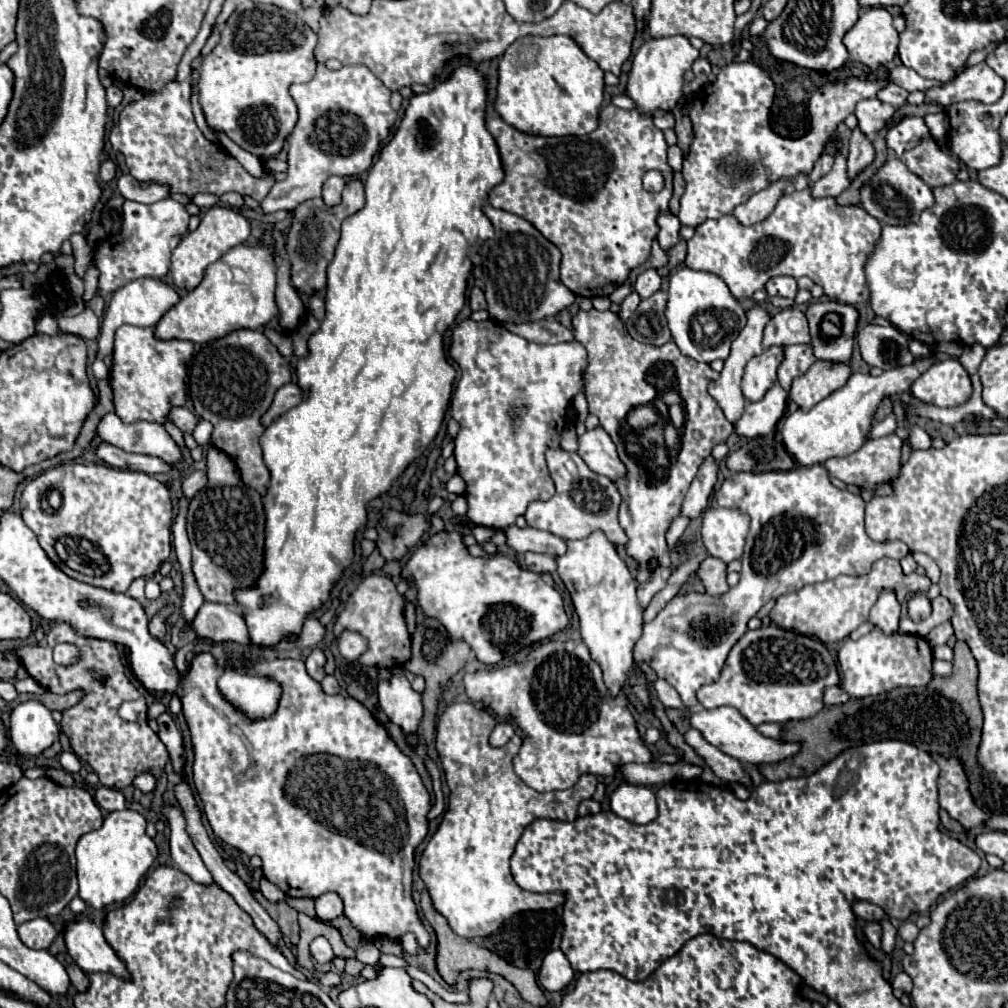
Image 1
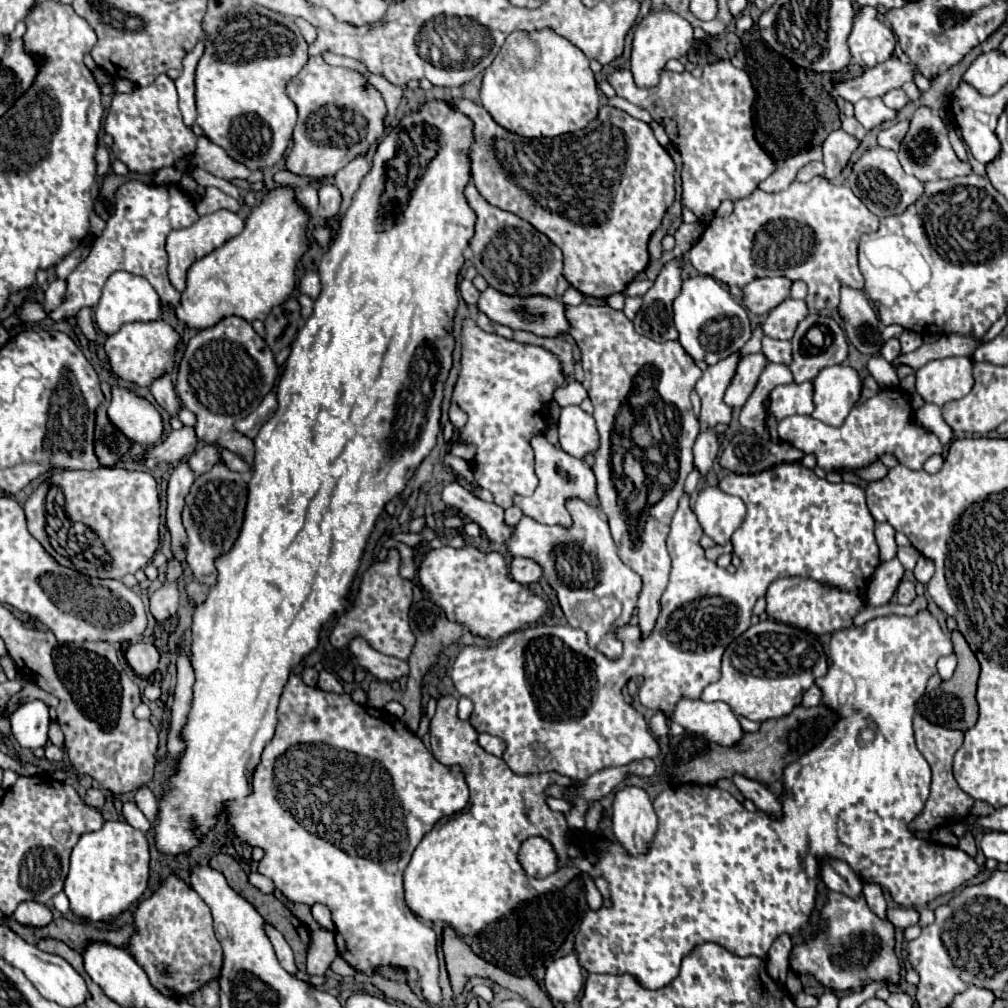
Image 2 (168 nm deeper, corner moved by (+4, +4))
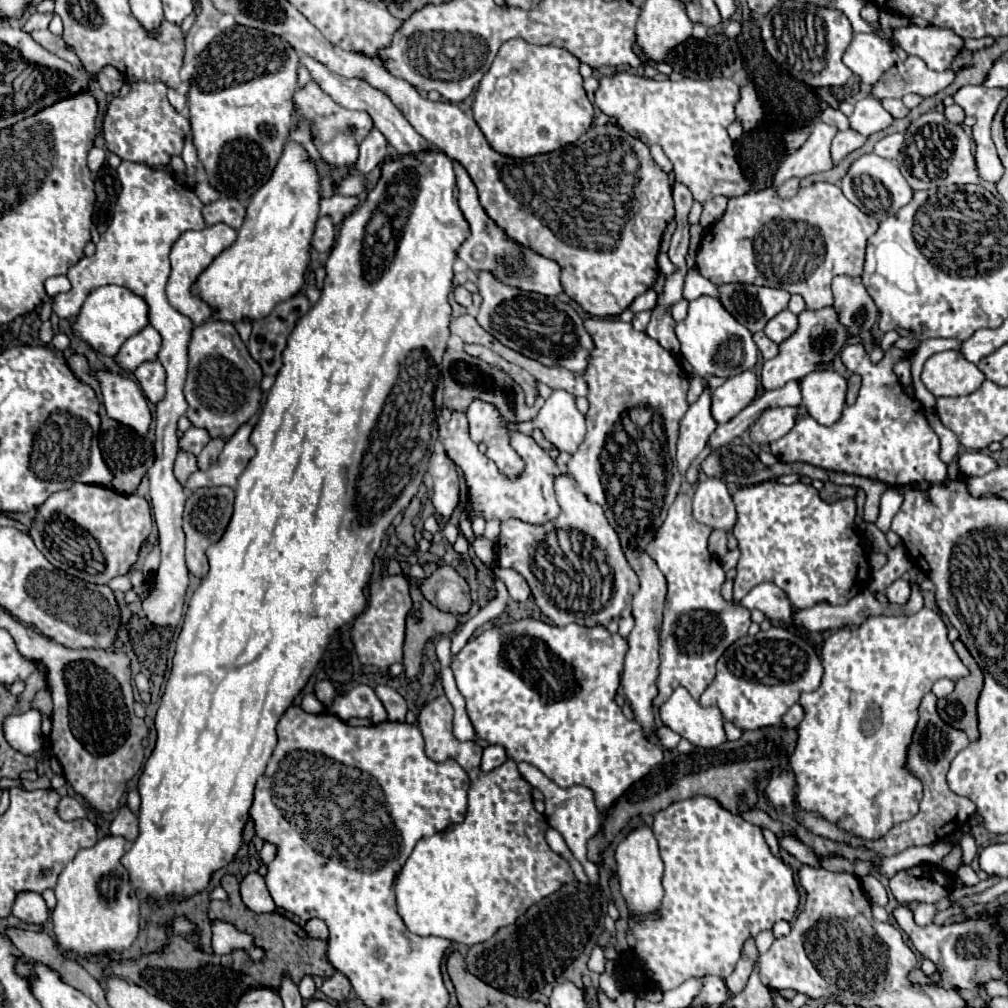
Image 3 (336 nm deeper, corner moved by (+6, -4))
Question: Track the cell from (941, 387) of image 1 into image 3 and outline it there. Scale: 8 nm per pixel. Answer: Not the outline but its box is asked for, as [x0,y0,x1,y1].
[920,350,986,398]

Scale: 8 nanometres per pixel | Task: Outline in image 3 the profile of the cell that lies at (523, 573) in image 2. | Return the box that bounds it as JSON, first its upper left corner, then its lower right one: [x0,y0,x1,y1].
[496,566,530,602]

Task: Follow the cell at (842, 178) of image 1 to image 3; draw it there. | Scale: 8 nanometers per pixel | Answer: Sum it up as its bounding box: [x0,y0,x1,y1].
[832,128,866,164]

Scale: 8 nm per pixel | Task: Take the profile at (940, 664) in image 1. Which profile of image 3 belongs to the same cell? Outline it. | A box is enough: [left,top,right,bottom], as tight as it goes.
[766,692,976,858]

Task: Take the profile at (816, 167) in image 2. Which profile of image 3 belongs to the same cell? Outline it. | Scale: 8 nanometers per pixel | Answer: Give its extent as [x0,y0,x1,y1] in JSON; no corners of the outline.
[776,178,800,198]

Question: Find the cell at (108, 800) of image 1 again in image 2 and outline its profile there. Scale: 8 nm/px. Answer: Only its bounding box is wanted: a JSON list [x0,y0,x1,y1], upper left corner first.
[86,788,106,810]

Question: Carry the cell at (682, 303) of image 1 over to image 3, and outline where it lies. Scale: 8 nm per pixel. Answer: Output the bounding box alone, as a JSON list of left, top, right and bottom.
[676,296,758,378]

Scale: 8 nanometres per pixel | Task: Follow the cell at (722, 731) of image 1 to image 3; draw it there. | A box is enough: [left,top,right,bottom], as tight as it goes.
[660,686,726,748]

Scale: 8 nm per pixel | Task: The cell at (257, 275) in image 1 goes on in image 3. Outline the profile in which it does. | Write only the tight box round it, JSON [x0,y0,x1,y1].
[194,140,320,322]

